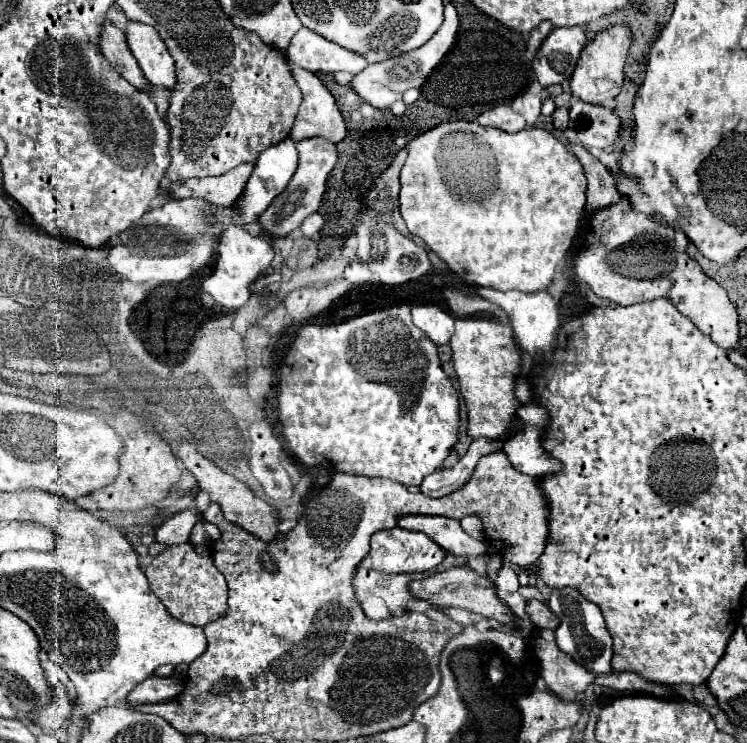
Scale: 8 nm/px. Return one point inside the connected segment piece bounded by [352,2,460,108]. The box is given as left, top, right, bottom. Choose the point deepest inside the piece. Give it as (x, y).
(381, 84)

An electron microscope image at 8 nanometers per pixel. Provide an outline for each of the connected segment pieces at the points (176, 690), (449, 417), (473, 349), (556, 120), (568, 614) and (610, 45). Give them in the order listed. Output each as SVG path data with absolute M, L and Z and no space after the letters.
M150 676L148 680L142 680L128 696L126 702L130 704L160 704L174 700L180 696L184 690L184 680L170 676L170 678L160 678L160 676Z
M400 304L400 306L390 306L384 310L376 310L358 318L352 318L348 322L336 324L336 326L316 326L308 324L302 326L296 340L290 346L290 352L286 354L284 366L280 366L280 424L284 426L284 438L288 442L288 450L292 456L296 456L302 464L306 466L324 466L334 472L348 472L356 476L384 476L390 480L396 480L404 486L420 486L422 480L436 472L440 464L448 458L450 450L458 442L458 426L460 426L460 394L452 386L450 378L440 366L438 358L438 346L420 332L420 328L414 326L412 316L410 316L410 306Z
M456 318L456 332L450 338L452 346L452 362L456 370L456 378L460 382L460 394L468 406L468 434L472 440L484 436L484 438L502 438L510 430L510 420L516 416L516 408L520 402L512 394L514 380L520 372L520 352L516 346L516 340L512 336L512 326L502 318Z
M556 108L554 114L552 114L552 124L558 130L568 128L568 108Z
M570 588L554 590L550 600L548 600L548 606L560 620L560 626L554 630L558 648L564 654L568 654L572 660L582 664L584 668L592 670L594 674L612 672L612 666L610 666L610 660L612 660L612 636L606 630L600 608L594 602L586 600L580 592L570 590Z
M614 24L608 30L594 36L594 40L582 50L582 56L576 64L576 70L570 76L572 94L588 104L606 104L620 94L624 80L624 62L628 48L632 44L630 30L624 24Z

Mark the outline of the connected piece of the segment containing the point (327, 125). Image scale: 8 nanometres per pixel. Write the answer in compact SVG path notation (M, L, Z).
M290 64L292 68L292 76L302 92L302 104L300 104L300 110L298 110L298 116L296 116L296 122L294 122L294 128L290 132L290 138L294 142L300 142L304 138L312 138L312 136L320 136L320 138L326 138L334 144L338 144L344 136L346 136L346 124L344 124L344 118L336 106L336 100L334 96L328 92L328 88L308 70L296 66L296 64Z

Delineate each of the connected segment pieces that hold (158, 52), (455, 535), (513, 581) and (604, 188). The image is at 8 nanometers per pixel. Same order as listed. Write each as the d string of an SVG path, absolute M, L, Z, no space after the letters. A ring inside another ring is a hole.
M130 20L126 42L136 56L146 80L154 86L164 86L172 90L176 84L176 66L158 32L148 24Z
M410 514L402 516L398 520L400 528L416 530L432 538L444 552L462 556L462 558L476 558L488 552L488 544L484 540L476 540L468 536L458 520L442 518L442 516L422 516L422 514Z
M504 566L500 572L498 572L498 578L496 578L496 588L500 592L516 592L520 588L518 584L518 576L516 572L510 568L510 566Z
M572 142L570 148L586 170L586 178L588 178L586 212L594 214L598 210L608 208L612 202L620 200L620 194L616 190L616 182L614 182L614 176L610 174L610 170L598 158L594 158L582 144Z

